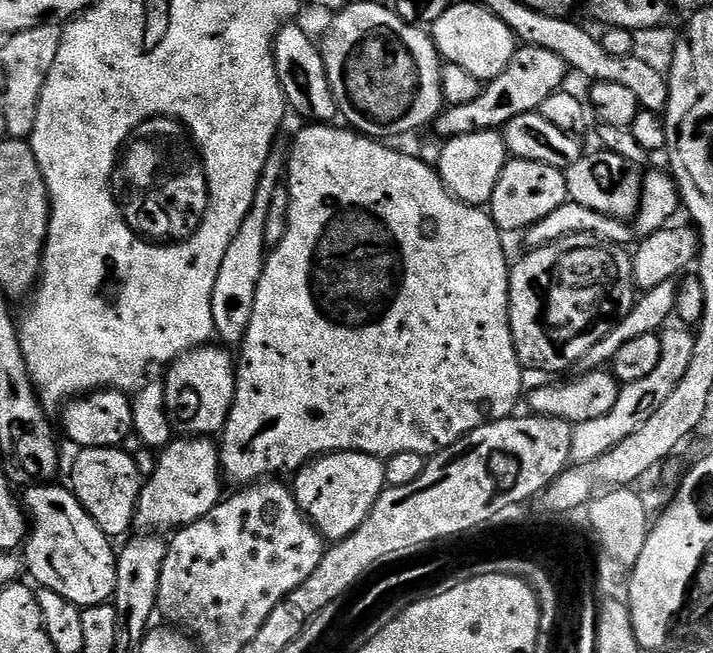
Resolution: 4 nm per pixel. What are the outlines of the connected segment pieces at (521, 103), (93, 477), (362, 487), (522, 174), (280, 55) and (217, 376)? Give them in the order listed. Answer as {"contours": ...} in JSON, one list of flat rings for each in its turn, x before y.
{"contours":[[[517,47,514,58,510,58,510,66,498,78,487,81,481,87,478,98,474,102,462,102,462,106,448,106,441,111,434,121,434,129,445,141,453,140,475,132,495,132,503,129,514,118,527,112,535,112,550,98,550,94,561,91,565,87,564,75,569,75,567,64,558,58,558,54,550,54,550,50,541,48]],[[87,446,76,456,72,464,72,493,78,502,98,522,98,526,109,538,127,537,128,527,133,527,136,519,136,503,140,497,142,478,138,474,138,466,134,462,132,452,123,447,105,448,103,446]],[[325,452,295,473,294,495,298,506,325,541,344,540,366,522,366,514,370,514,386,487,384,465,381,457,361,452]],[[509,159,502,174,498,178,498,186,494,186,494,194,490,201,490,215,501,233,523,233,534,222,546,218,558,206,569,203,566,178,561,169,550,166,546,162,533,160]],[[289,22,283,24,278,30,276,41,272,47,274,54,274,62,276,63,276,73,278,74,278,82,284,91,284,98,289,109,292,108,300,116,305,116,308,122,332,122,337,119,338,109,336,99,330,90,330,82,326,74,326,66,324,65,324,54,319,43,316,44,308,37,308,32,304,28,299,28,299,23]],[[201,346,184,352,167,365,168,377,163,377,166,410,172,427,184,438,212,438,223,433,224,423,236,393,236,368,231,351,223,347]]]}

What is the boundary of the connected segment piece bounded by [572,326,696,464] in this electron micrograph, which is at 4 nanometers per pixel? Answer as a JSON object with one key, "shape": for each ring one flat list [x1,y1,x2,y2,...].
{"shape":[[665,327,659,333,662,342,662,359,658,361,656,369,646,378,642,378,642,382,623,385,618,394,618,402,614,402,614,410,610,410,610,414,602,414,602,418,594,418,589,424,577,424,573,427,572,460,575,463,590,462,614,450,614,446,618,446,622,438,637,432,642,422,646,422,646,418,650,418,650,414,654,414,654,410,658,410,658,406,662,406,662,402,670,398,674,386,682,382,682,374,686,374,686,369,690,366,690,358,694,358,696,338,687,327,672,327]]}

